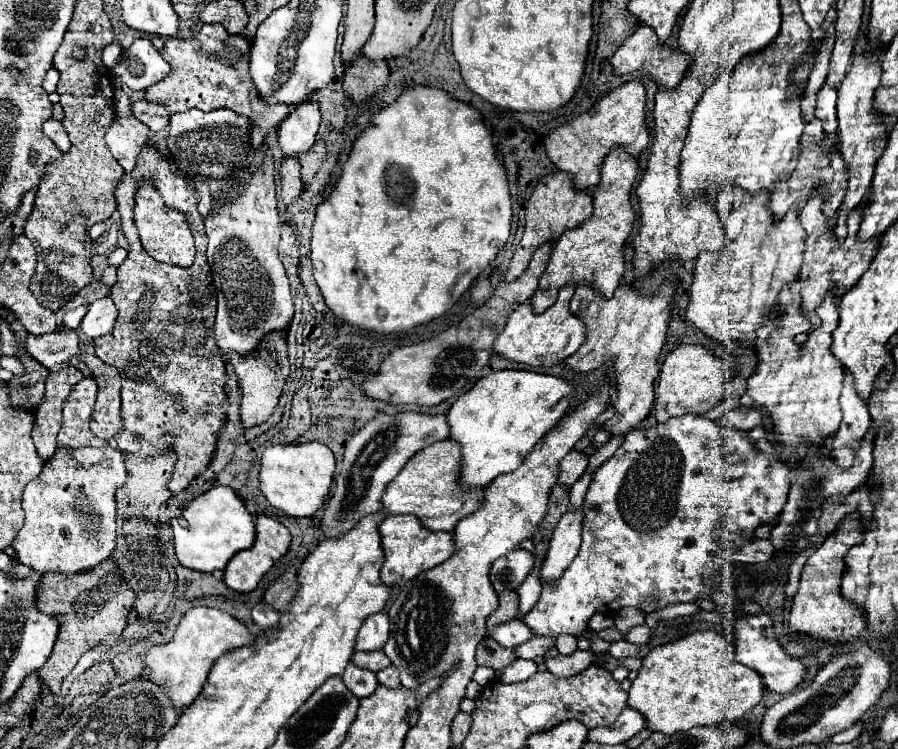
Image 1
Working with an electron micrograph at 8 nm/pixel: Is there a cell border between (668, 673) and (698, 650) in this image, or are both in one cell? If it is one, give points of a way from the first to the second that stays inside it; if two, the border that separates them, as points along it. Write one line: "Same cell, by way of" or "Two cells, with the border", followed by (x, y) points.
Same cell, by way of (685, 660)

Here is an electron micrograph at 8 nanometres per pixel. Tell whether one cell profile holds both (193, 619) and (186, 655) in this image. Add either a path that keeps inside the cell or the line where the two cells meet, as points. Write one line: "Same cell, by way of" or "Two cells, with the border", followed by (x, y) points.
Same cell, by way of (192, 637)

